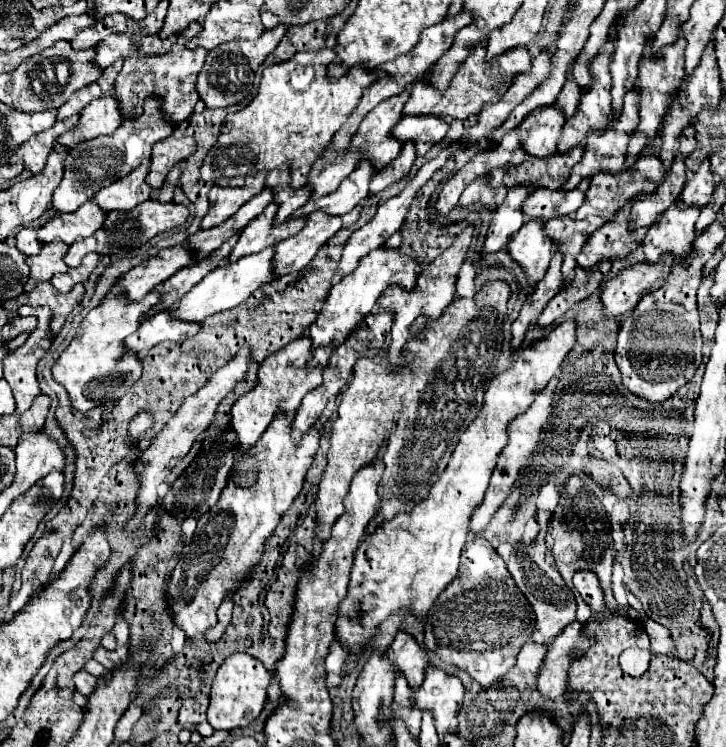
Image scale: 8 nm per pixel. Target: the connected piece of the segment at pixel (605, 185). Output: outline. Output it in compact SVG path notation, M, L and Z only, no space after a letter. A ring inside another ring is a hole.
M648 145L642 153L640 159L636 159L636 163L632 167L626 167L624 171L620 171L620 175L594 175L590 181L590 189L586 195L584 205L574 213L576 219L586 219L588 215L600 215L604 219L612 219L612 215L626 203L632 201L632 197L636 193L652 193L656 189L656 185L660 185L664 181L664 163L660 163L660 159L656 159L656 155L652 155L652 145Z

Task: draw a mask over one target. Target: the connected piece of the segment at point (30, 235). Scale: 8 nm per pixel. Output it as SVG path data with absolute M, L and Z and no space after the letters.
M20 229L18 235L16 235L16 247L24 255L36 255L36 251L40 251L42 243L36 239L36 231L34 229Z

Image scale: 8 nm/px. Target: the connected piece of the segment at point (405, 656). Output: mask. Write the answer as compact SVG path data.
M402 631L394 637L388 651L388 659L392 661L396 671L408 679L408 685L412 687L412 695L414 695L424 679L426 651L408 633Z

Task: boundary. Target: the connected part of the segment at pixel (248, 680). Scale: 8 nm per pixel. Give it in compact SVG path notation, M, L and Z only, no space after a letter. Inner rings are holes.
M232 653L218 669L214 683L212 683L212 693L210 693L210 707L208 707L208 723L214 729L238 729L238 727L248 727L250 721L254 721L260 711L264 709L264 703L268 699L266 691L270 685L272 673L266 671L266 667L260 663L260 659L244 653Z

